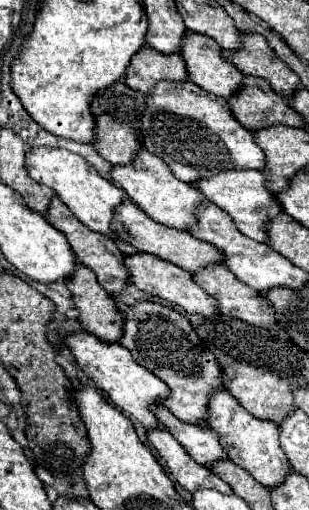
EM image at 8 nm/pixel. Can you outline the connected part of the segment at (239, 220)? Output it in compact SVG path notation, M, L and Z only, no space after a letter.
M223 170L211 178L195 180L193 188L197 188L205 200L225 210L243 236L257 242L267 242L265 222L281 214L279 202L275 202L275 196L265 188L265 176L261 170Z

